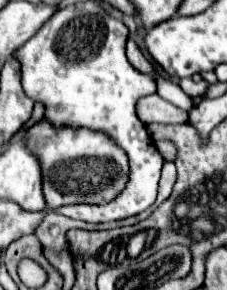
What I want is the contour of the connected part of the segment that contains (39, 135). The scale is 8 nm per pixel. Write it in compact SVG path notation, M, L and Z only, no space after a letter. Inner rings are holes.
M38 122L28 130L28 150L40 156L42 190L46 208L66 204L106 204L128 182L128 156L104 132L92 130L54 130L48 122Z

